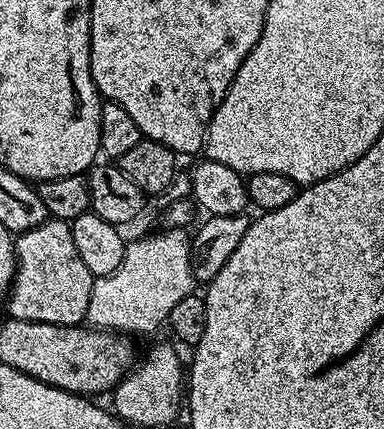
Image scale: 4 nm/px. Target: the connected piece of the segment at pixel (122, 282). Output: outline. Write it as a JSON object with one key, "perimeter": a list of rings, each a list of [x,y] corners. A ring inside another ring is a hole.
{"perimeter":[[[163,229],[160,235],[147,235],[144,239],[130,240],[125,249],[125,257],[121,257],[121,265],[112,275],[98,276],[93,285],[93,293],[89,293],[89,309],[86,322],[90,326],[105,331],[132,333],[131,331],[155,331],[166,324],[169,313],[181,297],[192,294],[197,284],[191,272],[191,240],[183,229]]]}

